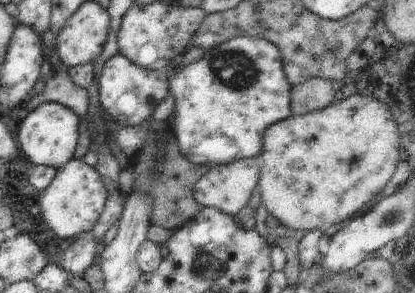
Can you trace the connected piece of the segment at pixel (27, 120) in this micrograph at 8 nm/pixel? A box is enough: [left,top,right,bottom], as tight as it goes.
[19,102,79,169]

